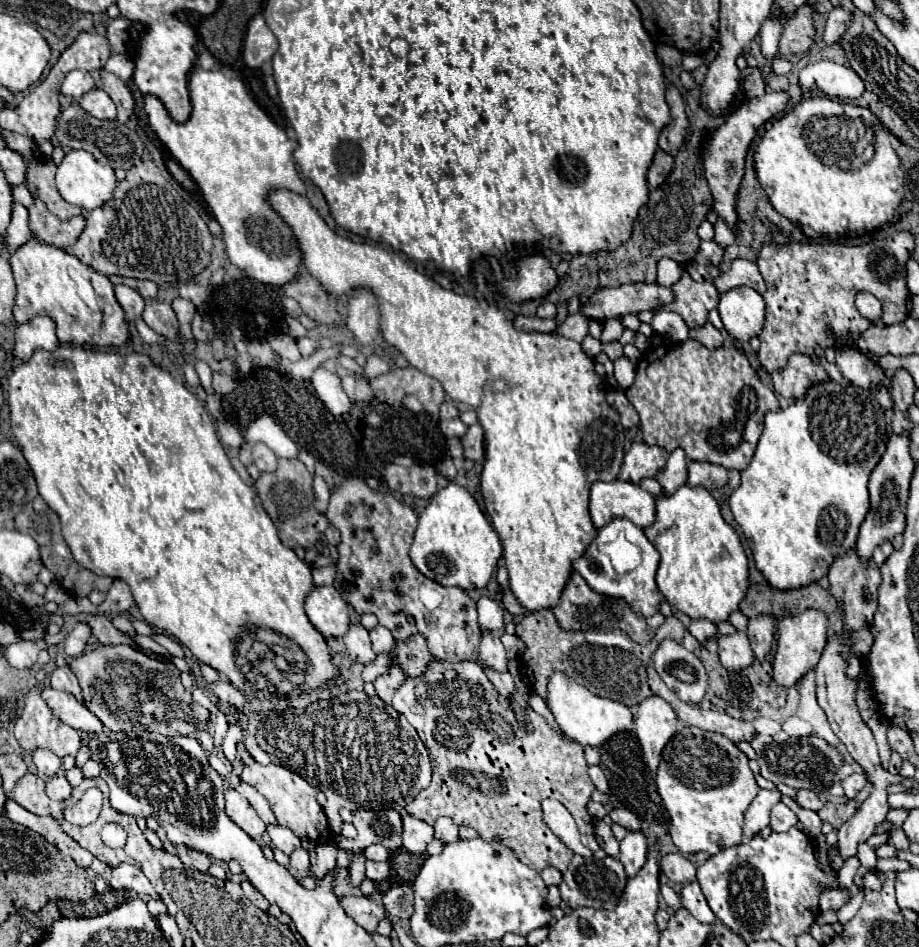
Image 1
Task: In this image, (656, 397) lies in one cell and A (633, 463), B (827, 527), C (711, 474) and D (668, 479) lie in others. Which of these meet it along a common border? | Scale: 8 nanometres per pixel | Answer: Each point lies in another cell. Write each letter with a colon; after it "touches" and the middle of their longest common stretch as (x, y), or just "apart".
A: touches (655, 444)
B: touches (759, 437)
C: touches (711, 463)
D: touches (683, 451)

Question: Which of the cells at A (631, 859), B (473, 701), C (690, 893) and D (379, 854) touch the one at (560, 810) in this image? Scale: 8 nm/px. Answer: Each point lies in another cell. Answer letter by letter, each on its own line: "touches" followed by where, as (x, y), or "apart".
A: apart
B: touches (573, 819)
C: apart
D: apart

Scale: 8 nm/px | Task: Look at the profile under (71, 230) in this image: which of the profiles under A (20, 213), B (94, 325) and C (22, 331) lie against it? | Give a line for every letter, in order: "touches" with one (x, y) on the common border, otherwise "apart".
A: touches (27, 223)
B: touches (45, 241)
C: apart

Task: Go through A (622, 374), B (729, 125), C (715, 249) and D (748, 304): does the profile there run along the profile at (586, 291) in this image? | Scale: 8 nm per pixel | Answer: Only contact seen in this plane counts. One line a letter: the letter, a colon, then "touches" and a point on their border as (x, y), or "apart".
A: apart
B: touches (706, 180)
C: touches (697, 250)
D: apart

